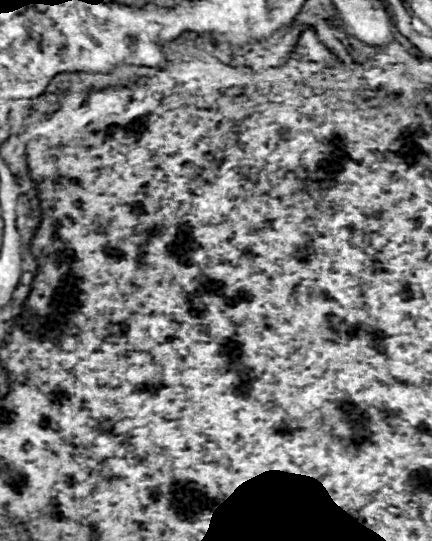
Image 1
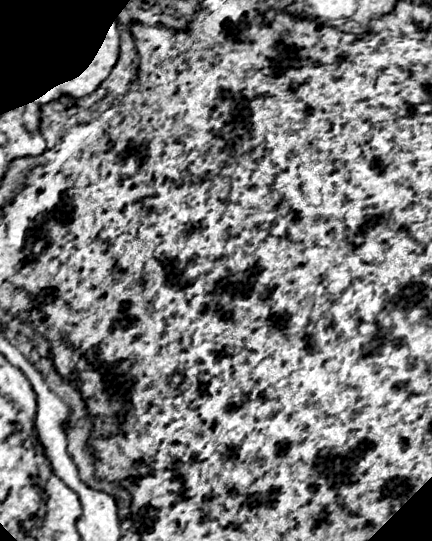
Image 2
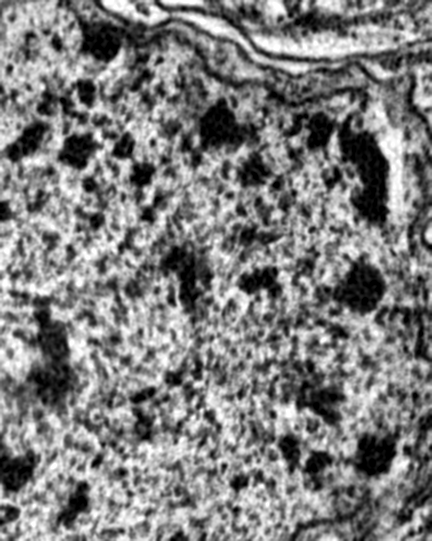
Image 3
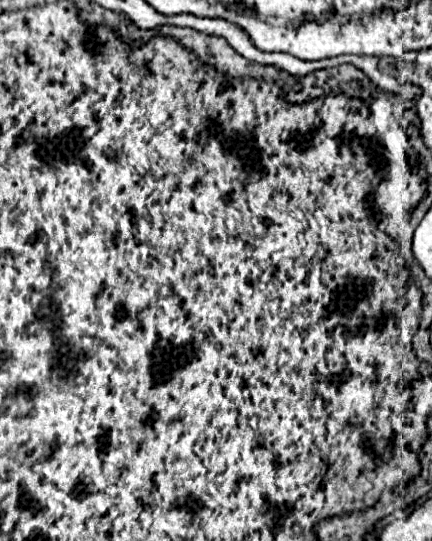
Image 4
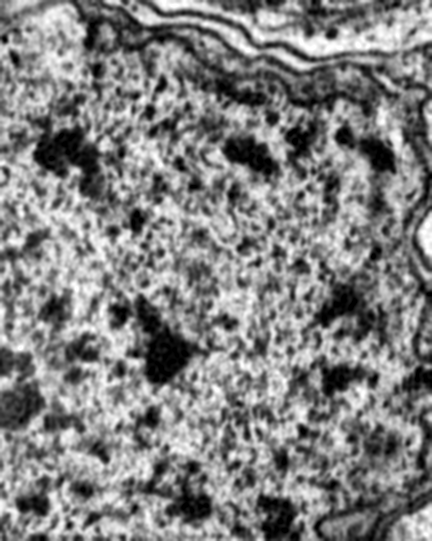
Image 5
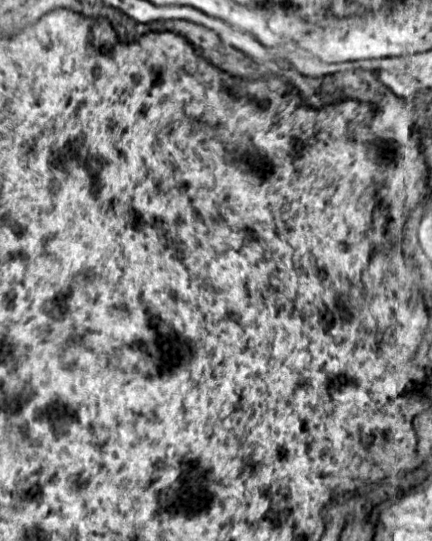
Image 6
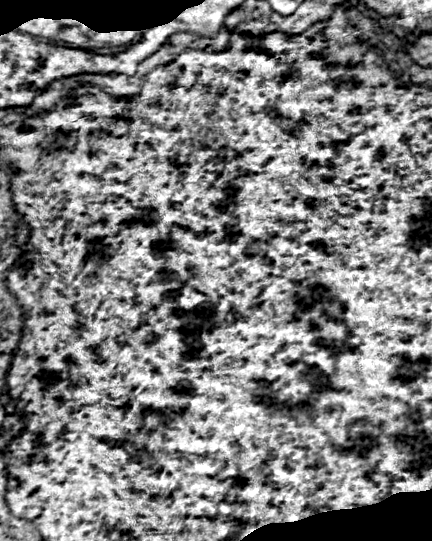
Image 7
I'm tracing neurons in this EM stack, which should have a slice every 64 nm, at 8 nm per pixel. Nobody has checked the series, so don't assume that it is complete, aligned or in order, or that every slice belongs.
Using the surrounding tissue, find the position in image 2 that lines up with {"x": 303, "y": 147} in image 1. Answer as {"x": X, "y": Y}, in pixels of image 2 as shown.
{"x": 205, "y": 119}

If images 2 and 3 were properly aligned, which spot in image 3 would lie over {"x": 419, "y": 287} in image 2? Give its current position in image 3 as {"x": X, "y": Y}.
{"x": 52, "y": 406}

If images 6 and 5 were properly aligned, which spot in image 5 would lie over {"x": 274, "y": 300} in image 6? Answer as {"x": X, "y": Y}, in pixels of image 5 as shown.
{"x": 271, "y": 300}

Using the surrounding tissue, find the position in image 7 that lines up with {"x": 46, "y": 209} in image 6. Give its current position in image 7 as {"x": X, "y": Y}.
{"x": 207, "y": 465}

